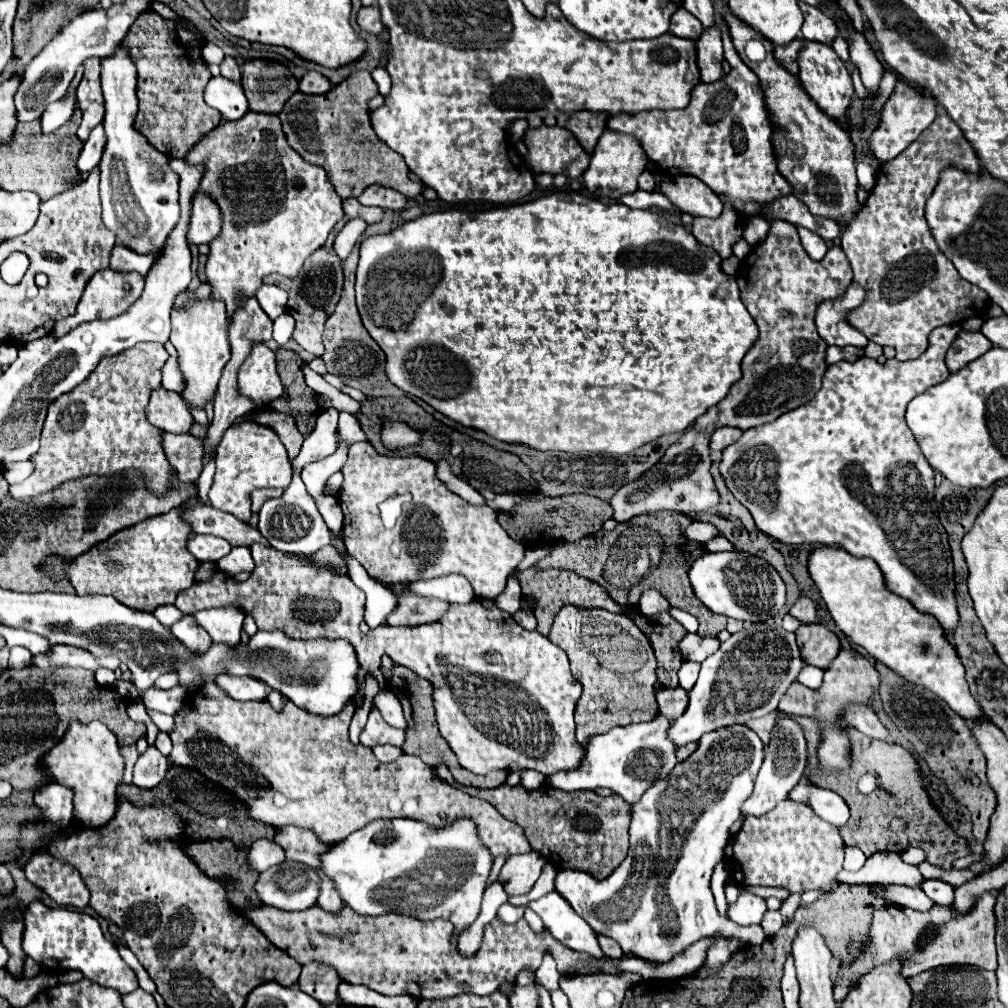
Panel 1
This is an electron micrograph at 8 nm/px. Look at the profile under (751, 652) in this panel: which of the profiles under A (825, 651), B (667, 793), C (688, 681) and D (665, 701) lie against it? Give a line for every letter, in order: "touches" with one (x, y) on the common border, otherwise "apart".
A: touches (799, 648)
B: touches (719, 729)
C: touches (696, 678)
D: touches (685, 709)

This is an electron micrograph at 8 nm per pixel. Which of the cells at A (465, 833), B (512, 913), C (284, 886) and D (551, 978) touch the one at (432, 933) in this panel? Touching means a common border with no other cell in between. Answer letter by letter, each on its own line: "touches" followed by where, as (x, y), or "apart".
A: touches (398, 913)
B: touches (507, 923)
C: touches (288, 910)
D: touches (554, 959)

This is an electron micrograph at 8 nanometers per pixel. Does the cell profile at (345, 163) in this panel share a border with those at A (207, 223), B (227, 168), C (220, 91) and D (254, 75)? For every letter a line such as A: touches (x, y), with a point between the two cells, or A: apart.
A: apart
B: touches (306, 160)
C: apart
D: touches (287, 99)

